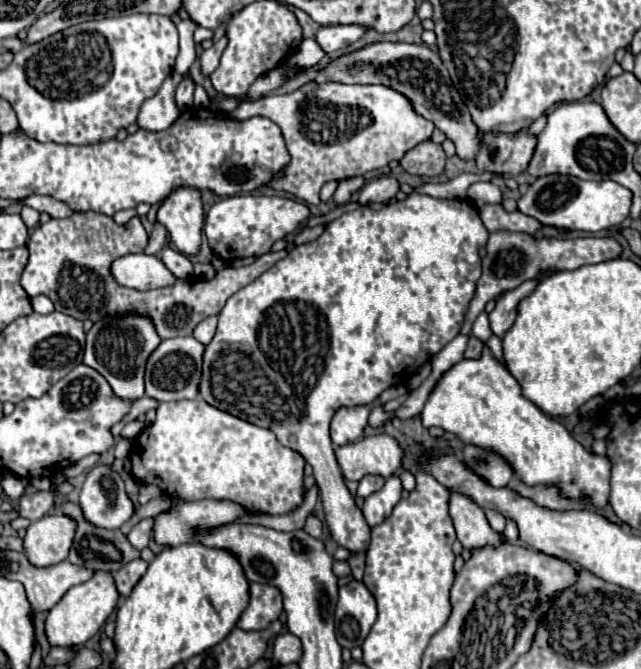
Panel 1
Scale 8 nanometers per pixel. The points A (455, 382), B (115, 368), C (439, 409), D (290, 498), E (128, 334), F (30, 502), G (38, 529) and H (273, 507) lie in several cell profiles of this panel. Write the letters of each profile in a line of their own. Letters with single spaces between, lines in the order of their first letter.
A C
B E
D H
F
G

